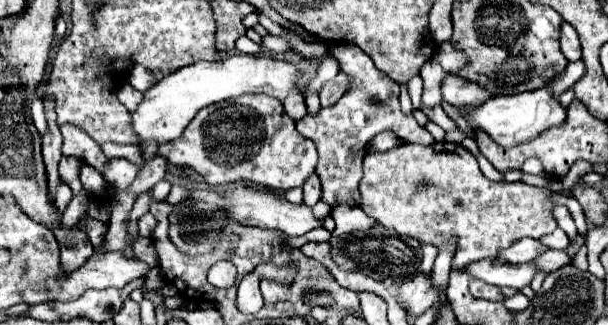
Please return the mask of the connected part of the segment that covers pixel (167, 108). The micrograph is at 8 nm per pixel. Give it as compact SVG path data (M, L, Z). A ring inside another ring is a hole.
M243 53L213 63L199 61L179 71L173 71L145 93L145 99L133 113L133 127L135 133L141 137L139 147L143 151L143 157L145 159L155 157L159 145L181 137L183 129L189 125L189 121L195 117L195 113L201 107L235 99L245 93L265 93L269 97L283 101L297 87L299 77L301 71L287 61L275 61L275 59L243 55Z

